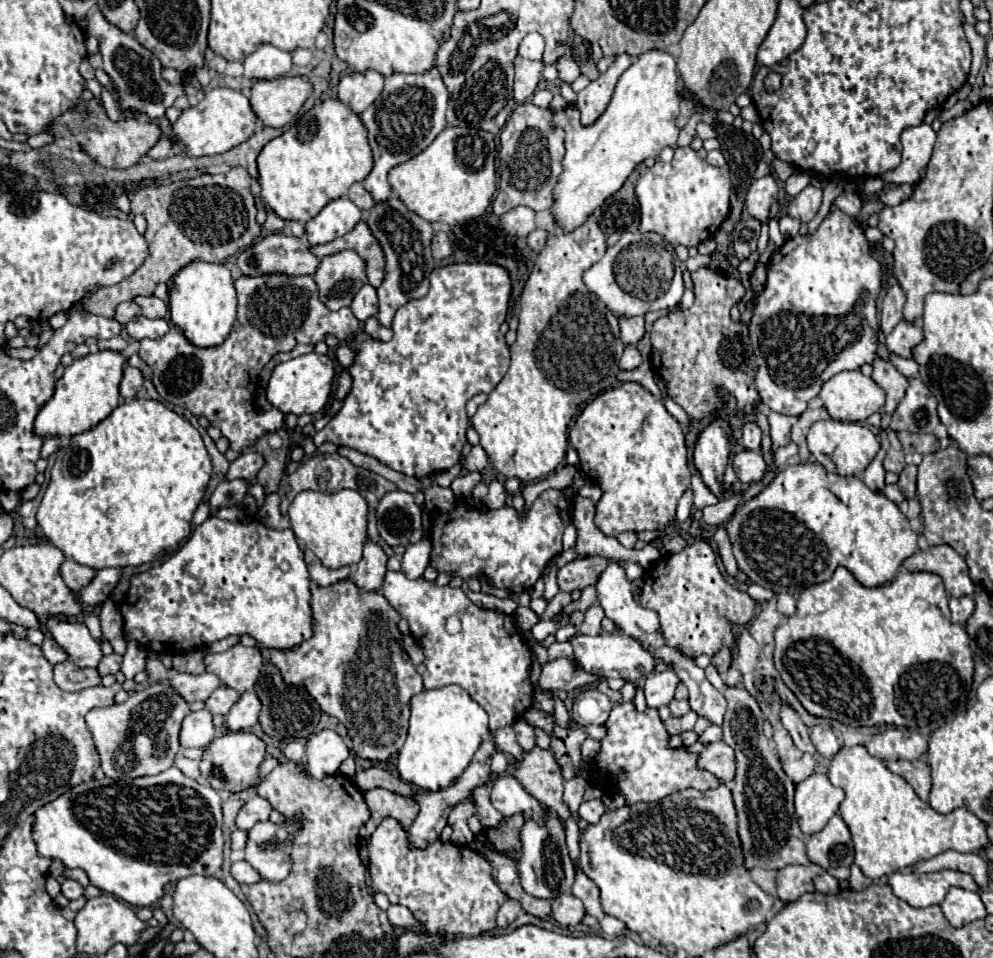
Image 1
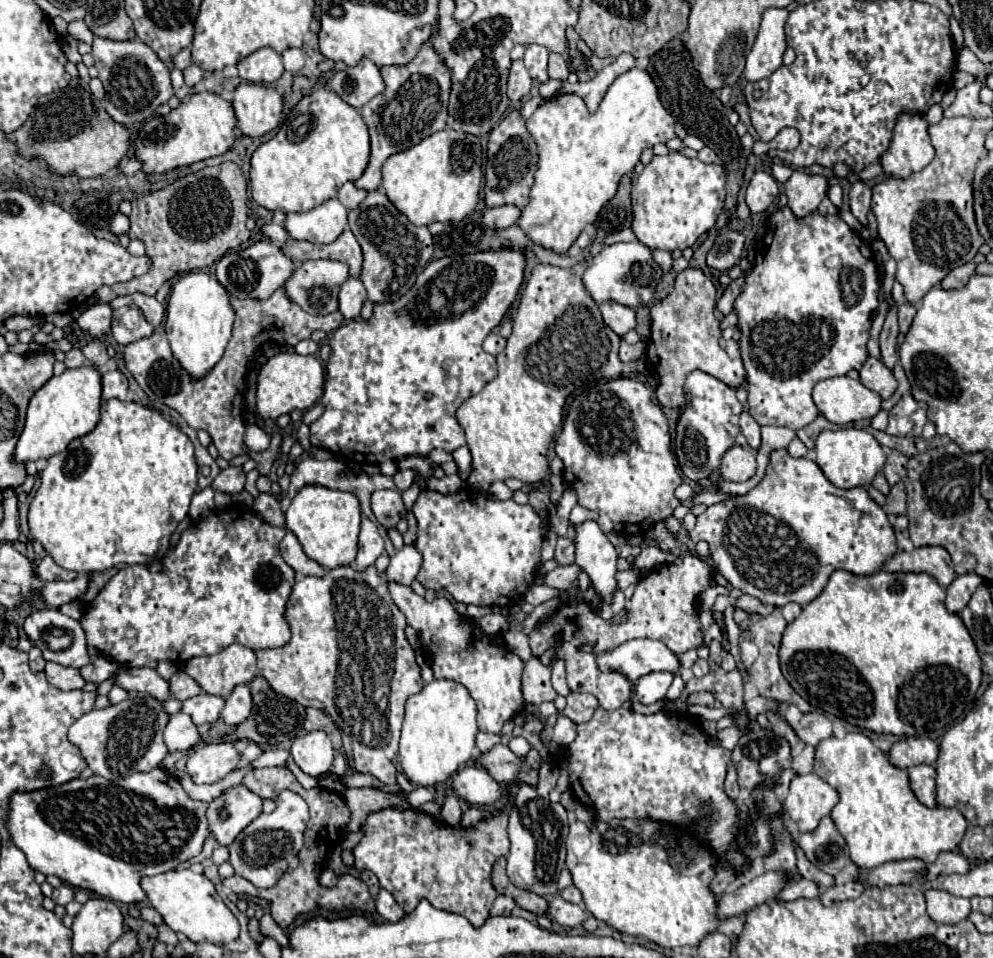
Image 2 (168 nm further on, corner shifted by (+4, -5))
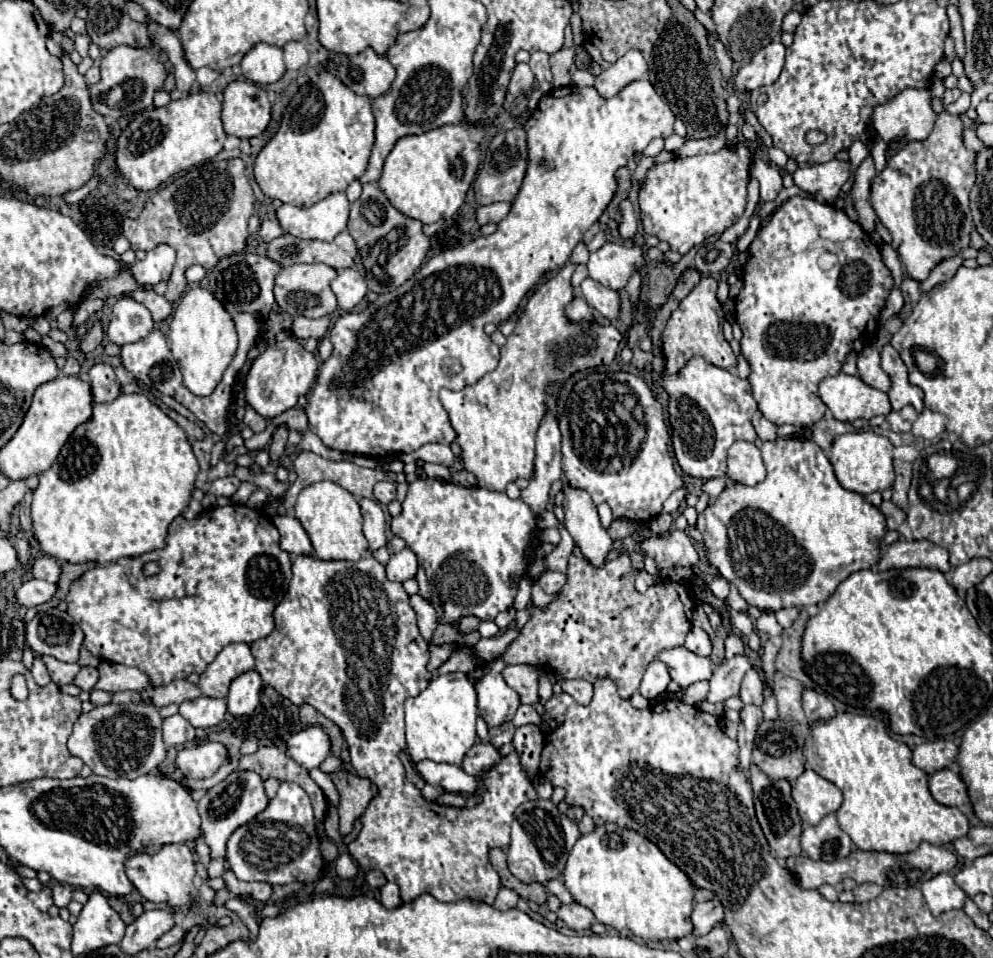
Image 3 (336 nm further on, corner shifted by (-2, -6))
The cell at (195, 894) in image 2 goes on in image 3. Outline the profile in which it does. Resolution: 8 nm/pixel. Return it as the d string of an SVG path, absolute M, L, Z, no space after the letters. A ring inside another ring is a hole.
M171 844L171 846L163 848L163 852L157 852L155 856L139 854L135 858L127 860L125 872L127 872L129 880L133 882L133 886L141 892L143 898L147 898L155 904L165 902L173 914L183 912L183 910L191 910L199 902L199 892L195 888L197 868L195 868L195 860L193 860L191 850L185 844L177 844L177 846Z

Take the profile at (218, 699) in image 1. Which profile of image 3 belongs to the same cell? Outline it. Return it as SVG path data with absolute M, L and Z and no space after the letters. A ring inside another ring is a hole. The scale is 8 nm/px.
M199 696L195 700L183 702L179 706L179 714L187 718L195 728L213 728L225 718L227 704L225 700L209 698L209 696Z

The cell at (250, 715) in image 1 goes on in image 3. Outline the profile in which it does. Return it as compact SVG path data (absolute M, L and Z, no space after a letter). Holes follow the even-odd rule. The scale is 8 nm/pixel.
M255 670L245 672L243 676L235 678L231 682L231 688L229 688L229 694L227 694L227 710L233 716L251 714L259 704L261 688L263 688L261 676Z

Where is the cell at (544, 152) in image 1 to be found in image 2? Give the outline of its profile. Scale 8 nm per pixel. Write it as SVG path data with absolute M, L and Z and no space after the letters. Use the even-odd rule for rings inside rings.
M511 111L497 127L493 127L493 131L489 133L489 143L487 143L487 165L485 165L485 185L483 185L483 193L485 193L485 203L487 207L499 207L499 205L517 205L519 209L523 209L529 201L529 191L533 185L533 175L537 171L537 145L533 141L533 137L529 135L527 127L525 127L525 119L519 115L519 111Z

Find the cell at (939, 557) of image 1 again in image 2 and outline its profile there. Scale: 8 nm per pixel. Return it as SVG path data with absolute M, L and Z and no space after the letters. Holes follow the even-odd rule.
M917 547L911 553L897 551L883 565L885 571L911 571L911 573L929 573L943 587L947 587L955 579L953 563L949 553L943 547Z

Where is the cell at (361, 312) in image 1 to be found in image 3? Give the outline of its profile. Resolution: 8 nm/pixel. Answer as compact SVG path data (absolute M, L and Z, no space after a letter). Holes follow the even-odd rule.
M353 268L339 270L337 278L331 282L331 288L333 288L333 292L335 292L337 300L339 300L341 310L345 310L345 312L353 310L367 294L365 278Z

